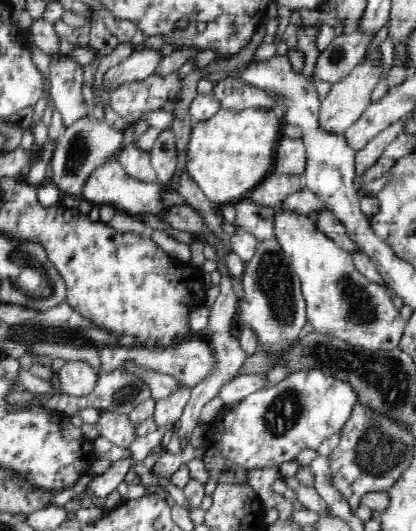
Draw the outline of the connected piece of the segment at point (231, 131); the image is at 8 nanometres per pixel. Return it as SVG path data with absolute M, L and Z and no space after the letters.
M220 108L210 119L198 122L192 127L185 166L210 201L215 204L240 201L258 186L260 181L273 174L274 149L283 135L281 132L284 124L284 119L274 109L246 108L238 111Z

